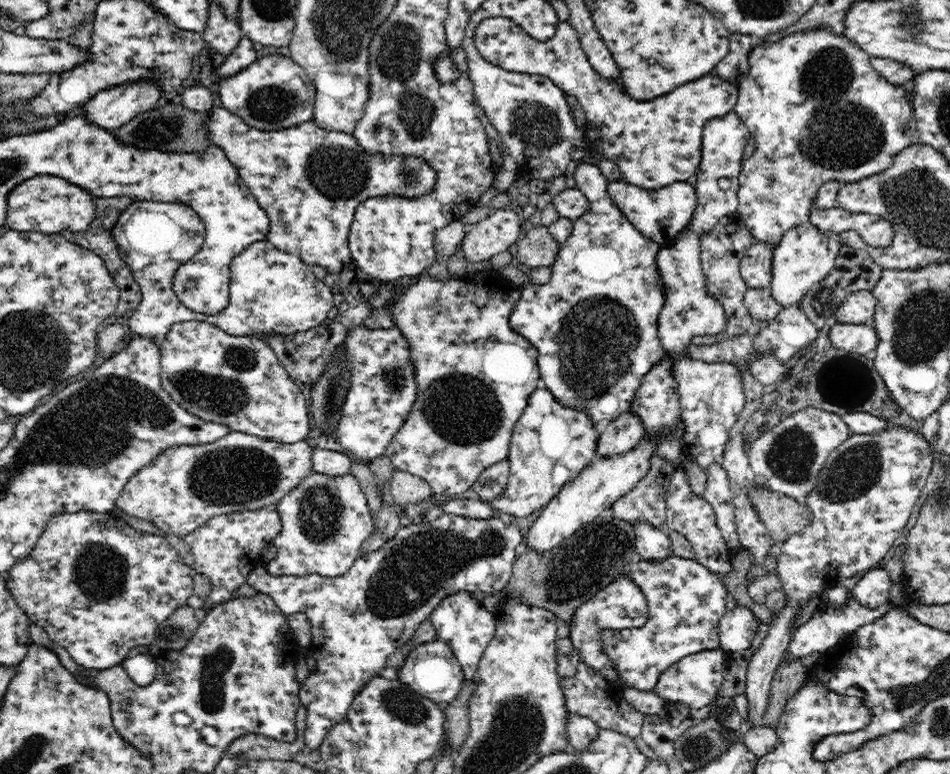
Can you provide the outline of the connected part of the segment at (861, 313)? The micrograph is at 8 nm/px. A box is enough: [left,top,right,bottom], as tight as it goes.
[835,290,876,324]

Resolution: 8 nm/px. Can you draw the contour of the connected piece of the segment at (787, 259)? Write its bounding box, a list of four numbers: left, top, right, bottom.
[771,223,842,309]

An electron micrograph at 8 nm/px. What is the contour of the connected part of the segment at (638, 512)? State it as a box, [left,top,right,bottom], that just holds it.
[611,455,680,527]

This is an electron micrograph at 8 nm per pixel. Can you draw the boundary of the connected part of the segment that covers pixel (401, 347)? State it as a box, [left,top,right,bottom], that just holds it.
[332,326,418,462]

